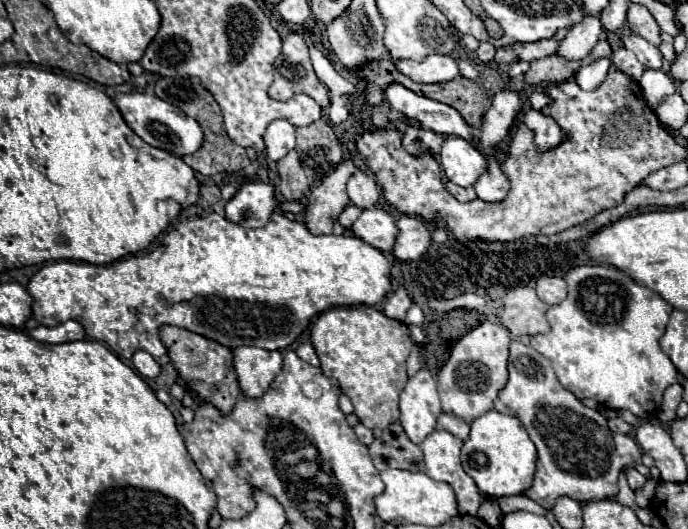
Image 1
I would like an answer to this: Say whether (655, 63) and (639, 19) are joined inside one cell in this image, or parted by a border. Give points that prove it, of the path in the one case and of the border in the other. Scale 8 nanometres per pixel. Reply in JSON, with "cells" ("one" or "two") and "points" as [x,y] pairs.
{"cells":"two","points":[[633,33],[638,34],[638,36],[642,36],[642,38],[645,38],[648,42],[650,42],[650,44],[659,47]]}

